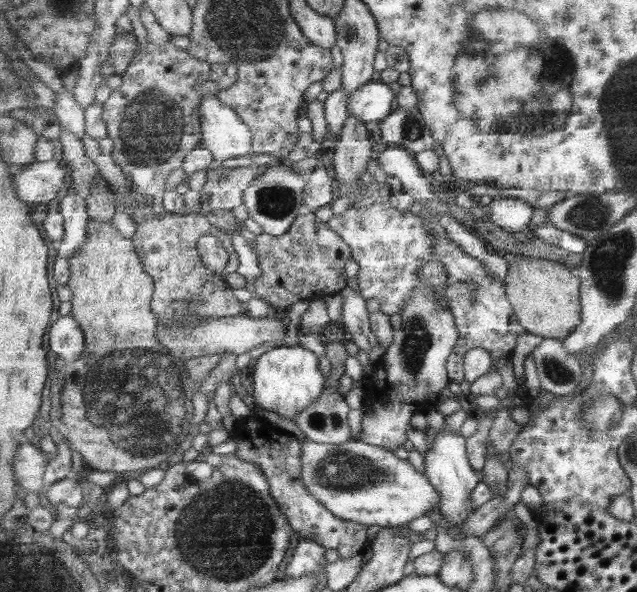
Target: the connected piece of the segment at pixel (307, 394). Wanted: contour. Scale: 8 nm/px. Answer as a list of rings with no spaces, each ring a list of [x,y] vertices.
[[[299,344],[274,347],[258,359],[253,369],[253,390],[256,407],[275,412],[294,421],[295,416],[316,404],[328,388],[320,370],[318,356]]]

